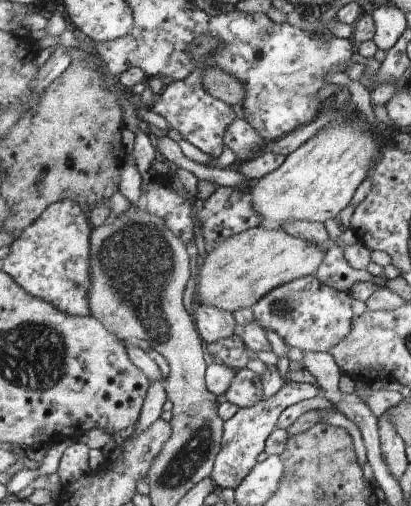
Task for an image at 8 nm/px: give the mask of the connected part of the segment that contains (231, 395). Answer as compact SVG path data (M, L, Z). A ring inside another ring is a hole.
M250 368L237 370L231 386L225 393L227 401L241 408L252 407L266 400L263 395L262 376L258 376Z

